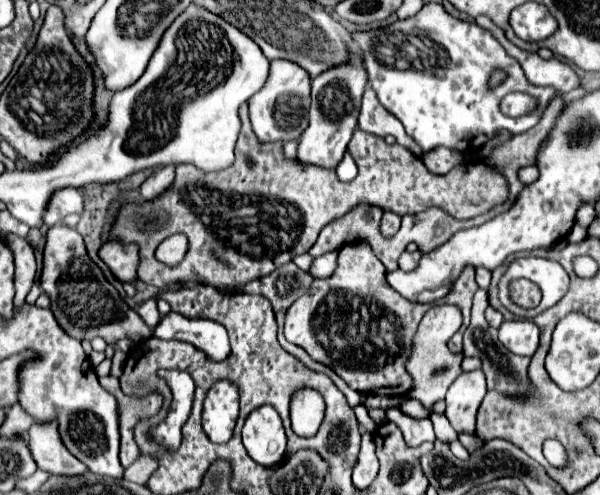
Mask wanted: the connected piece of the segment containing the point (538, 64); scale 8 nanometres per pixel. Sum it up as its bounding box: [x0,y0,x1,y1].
[476,16,580,98]

